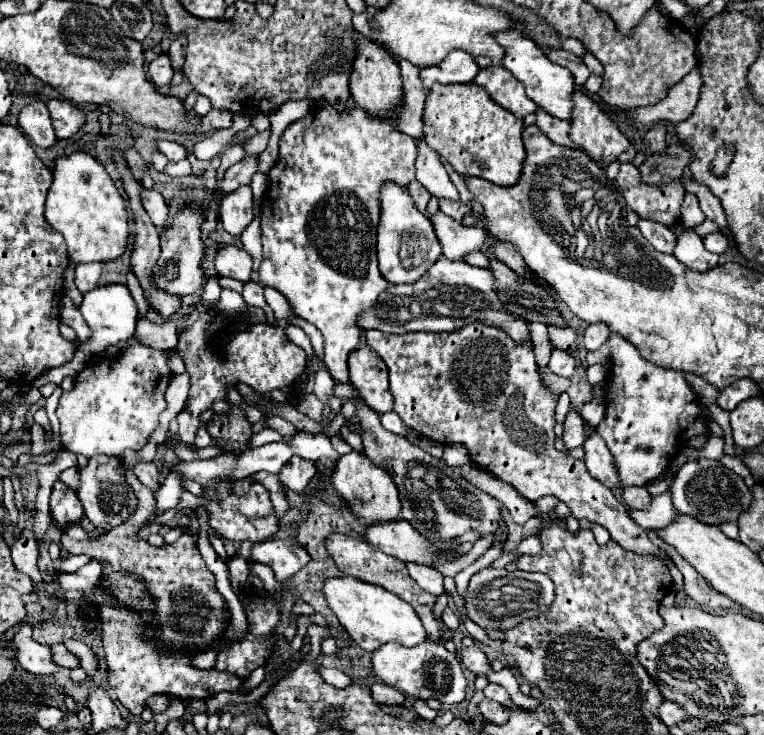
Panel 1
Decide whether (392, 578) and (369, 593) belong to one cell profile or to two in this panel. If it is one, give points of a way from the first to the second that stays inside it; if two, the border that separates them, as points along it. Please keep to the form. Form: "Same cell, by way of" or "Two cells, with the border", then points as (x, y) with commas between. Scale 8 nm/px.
Two cells, with the border (343, 575), (353, 576), (370, 584), (376, 584), (376, 586), (381, 586), (388, 590), (388, 592), (396, 594), (398, 598), (412, 605), (422, 624)

